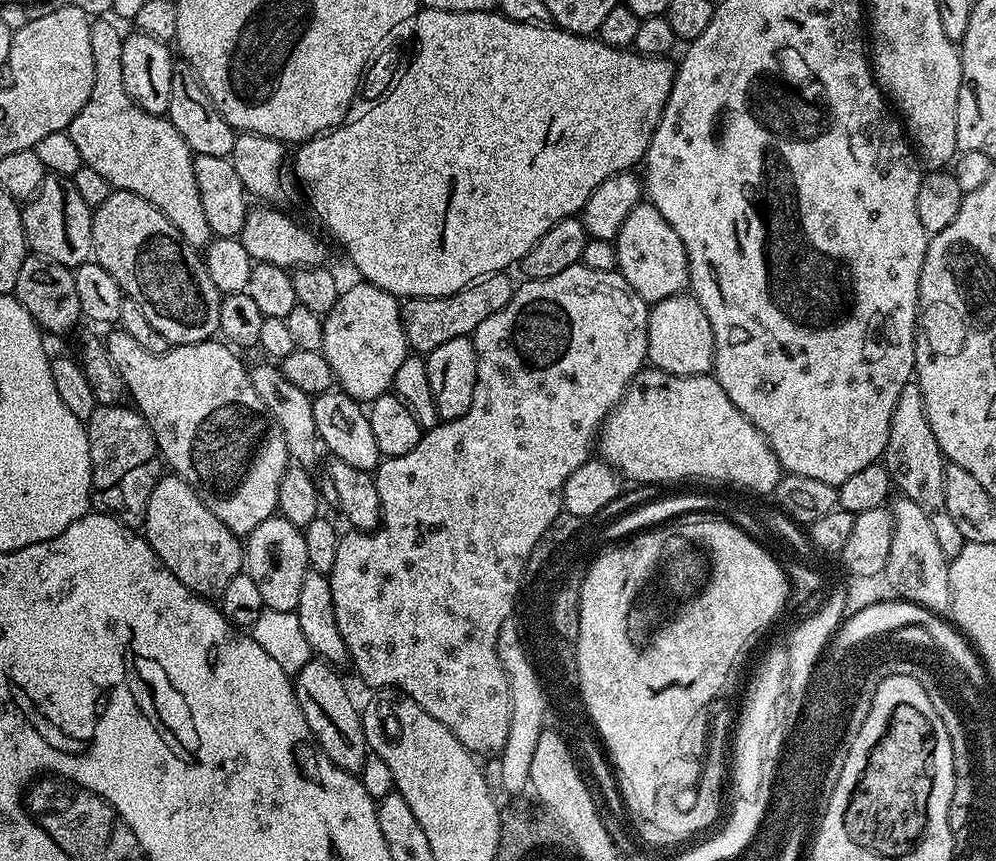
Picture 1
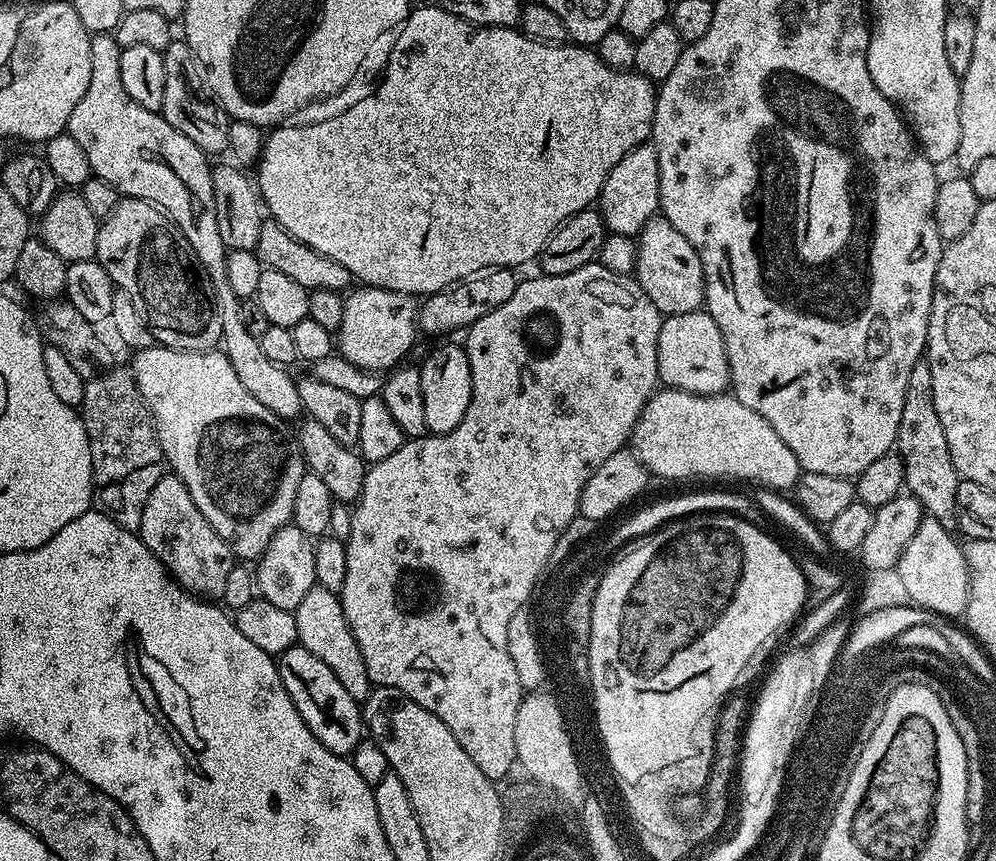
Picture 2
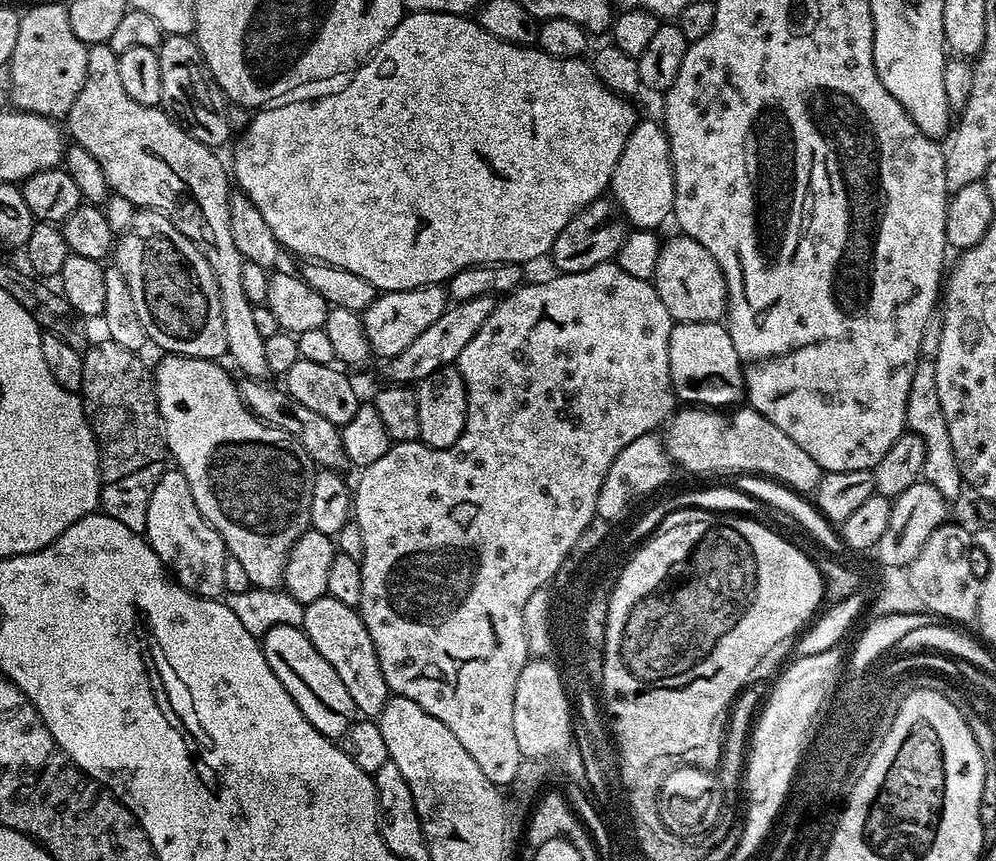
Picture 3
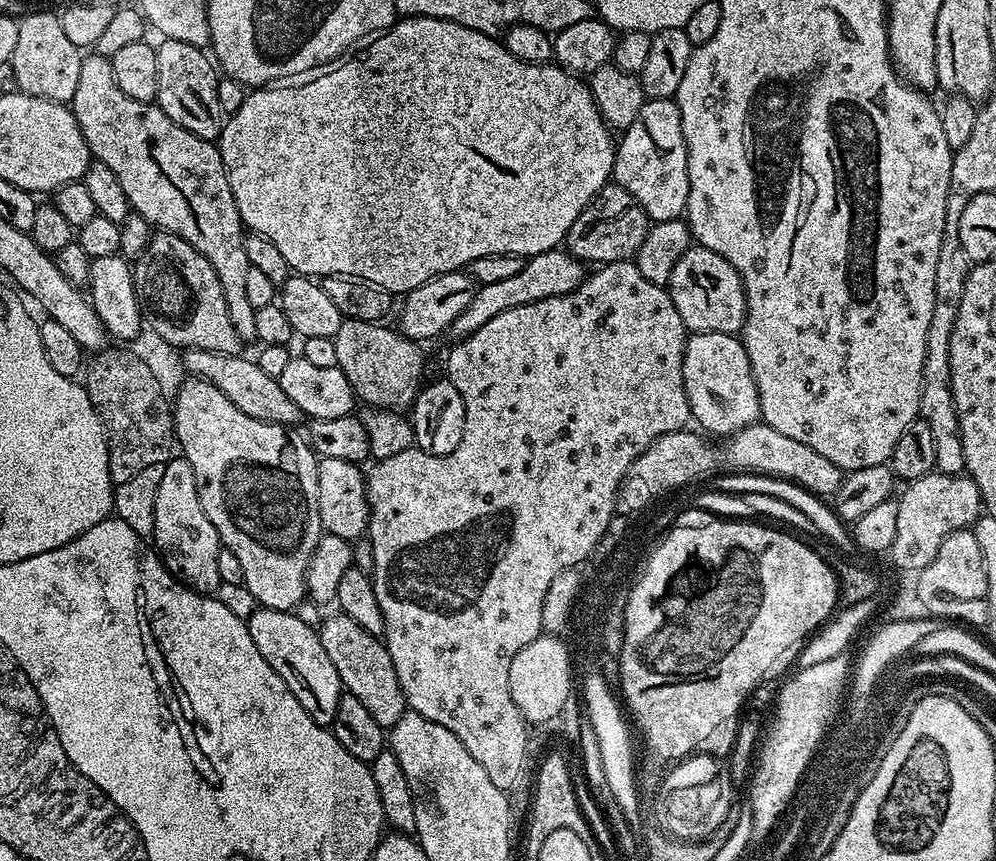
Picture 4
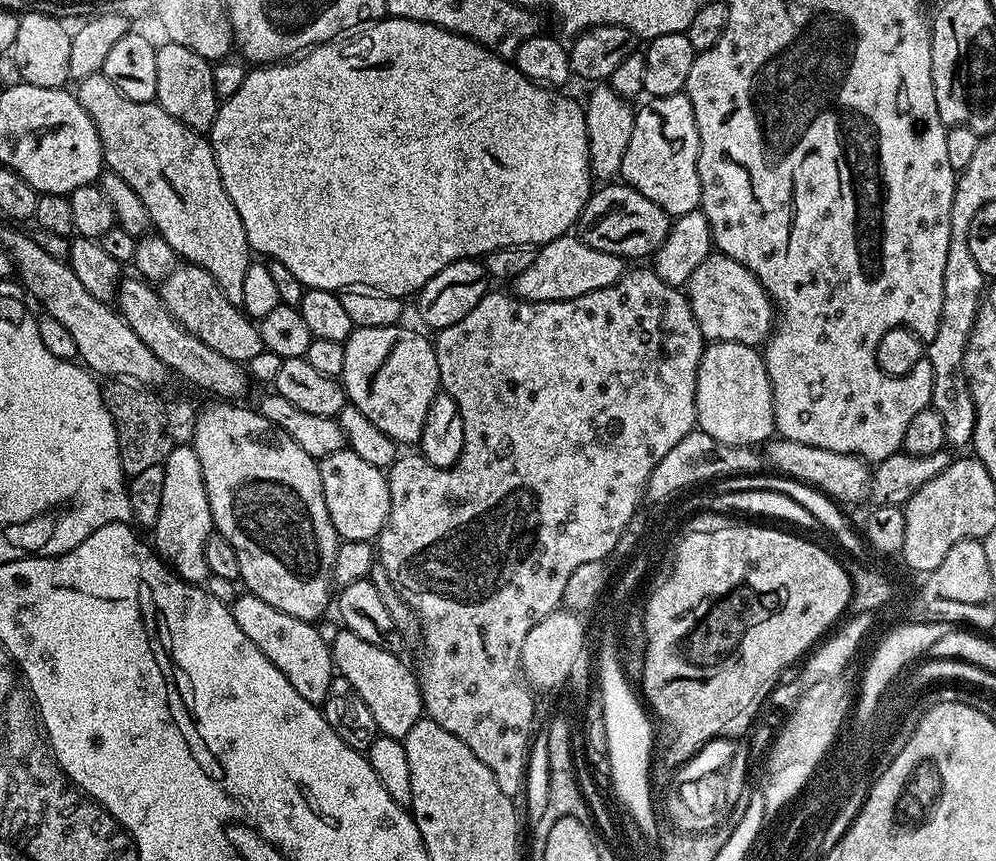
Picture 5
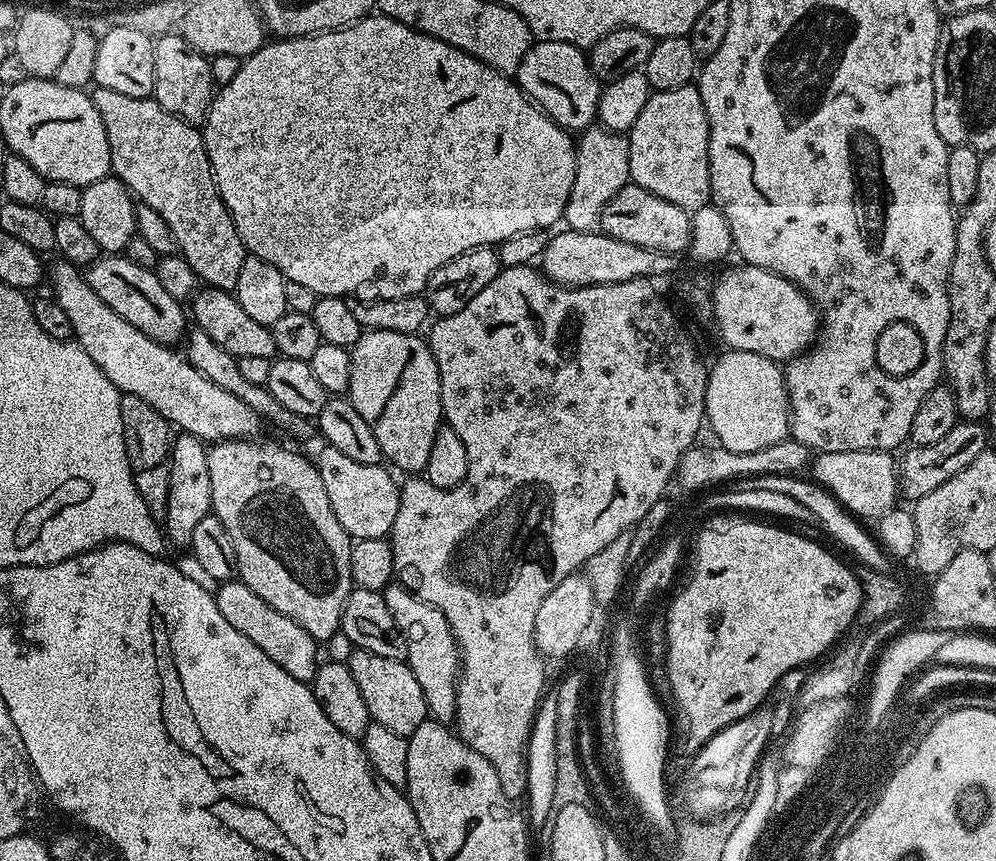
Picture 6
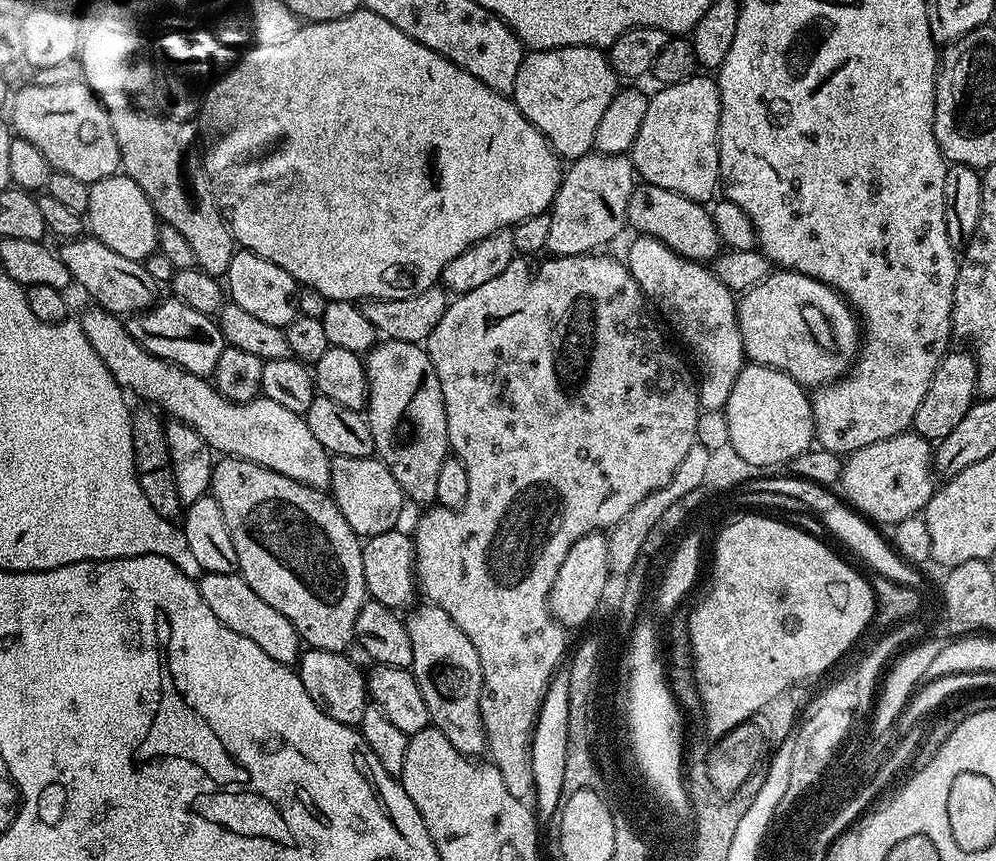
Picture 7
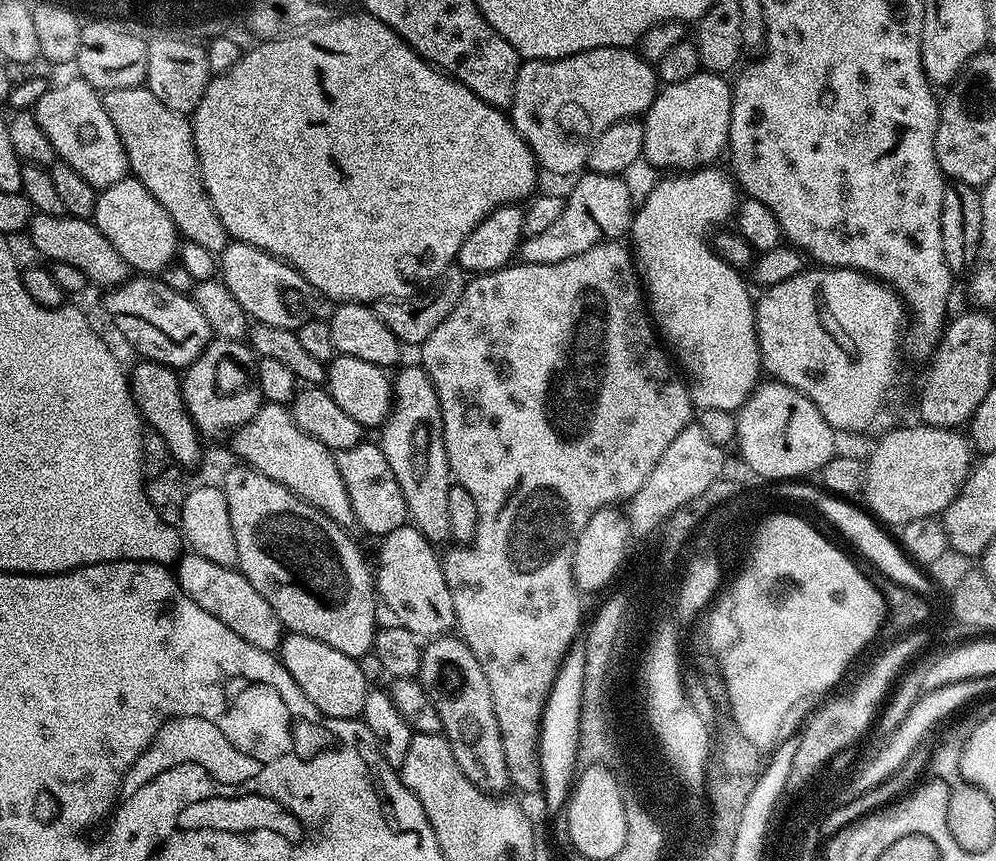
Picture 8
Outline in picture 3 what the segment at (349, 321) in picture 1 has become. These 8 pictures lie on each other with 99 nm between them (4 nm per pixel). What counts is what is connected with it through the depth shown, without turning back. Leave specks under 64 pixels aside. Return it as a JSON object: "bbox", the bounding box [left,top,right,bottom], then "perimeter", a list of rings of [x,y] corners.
{"bbox":[362,284,450,358],"perimeter":[[[428,284],[424,288],[402,290],[401,292],[381,292],[362,314],[364,333],[368,345],[378,357],[391,358],[401,354],[414,338],[428,326],[433,325],[450,304],[450,297],[441,285]]]}

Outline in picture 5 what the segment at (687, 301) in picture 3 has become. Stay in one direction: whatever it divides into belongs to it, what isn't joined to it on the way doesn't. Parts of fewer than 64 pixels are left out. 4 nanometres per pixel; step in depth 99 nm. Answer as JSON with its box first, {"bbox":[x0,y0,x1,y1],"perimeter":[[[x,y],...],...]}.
{"bbox":[686,251,774,346],"perimeter":[[[718,251],[711,252],[699,263],[694,274],[690,274],[686,295],[705,341],[760,346],[774,331],[774,305],[756,275],[746,270],[742,262],[734,262],[734,258],[723,256]]]}

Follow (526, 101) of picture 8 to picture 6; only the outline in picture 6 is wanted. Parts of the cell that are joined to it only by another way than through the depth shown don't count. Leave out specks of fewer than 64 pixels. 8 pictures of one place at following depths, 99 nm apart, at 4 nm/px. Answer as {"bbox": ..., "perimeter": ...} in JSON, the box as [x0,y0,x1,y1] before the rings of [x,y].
{"bbox":[514,40,602,134],"perimeter":[[[536,40],[532,48],[526,50],[526,58],[522,58],[518,70],[514,73],[514,79],[519,84],[524,95],[536,107],[541,108],[559,128],[564,128],[569,134],[579,134],[585,128],[593,127],[602,84],[601,81],[596,79],[594,70],[588,64],[585,49],[574,46],[570,42]]]}

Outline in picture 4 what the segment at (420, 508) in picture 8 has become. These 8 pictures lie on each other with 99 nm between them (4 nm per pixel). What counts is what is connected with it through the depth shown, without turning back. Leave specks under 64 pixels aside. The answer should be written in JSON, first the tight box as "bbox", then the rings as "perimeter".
{"bbox":[332,318,425,412],"perimeter":[[[345,318],[332,341],[334,350],[338,350],[336,367],[346,374],[346,378],[350,378],[357,401],[369,408],[388,408],[392,412],[399,412],[411,409],[416,393],[422,387],[425,379],[424,356],[420,353],[421,345],[417,341],[403,336],[395,327],[387,328],[386,325],[384,322]]]}

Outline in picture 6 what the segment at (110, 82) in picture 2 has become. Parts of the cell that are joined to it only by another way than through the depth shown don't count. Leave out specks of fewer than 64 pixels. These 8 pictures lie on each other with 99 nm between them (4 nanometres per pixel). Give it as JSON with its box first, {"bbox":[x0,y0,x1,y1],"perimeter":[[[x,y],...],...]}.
{"bbox":[90,87,246,289],"perimeter":[[[93,87],[90,95],[102,118],[102,126],[106,126],[106,138],[110,142],[112,155],[112,172],[139,203],[162,214],[166,226],[170,226],[170,234],[174,234],[176,252],[186,262],[190,262],[194,274],[207,287],[235,289],[246,255],[244,243],[242,238],[238,238],[238,230],[216,189],[201,129],[170,114],[154,98],[130,98],[130,94],[118,94],[118,90],[98,87]]]}

